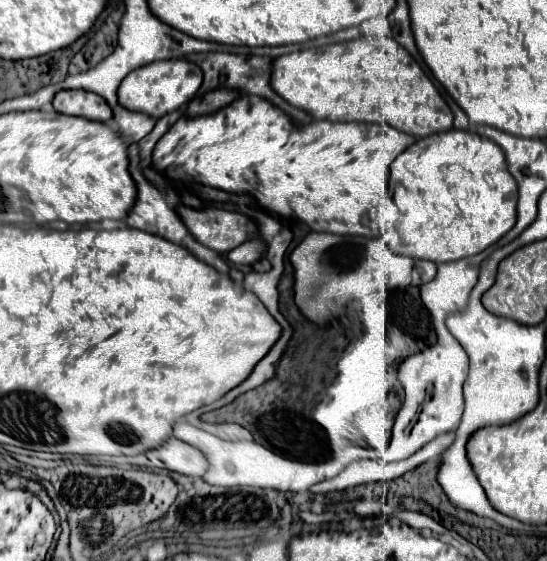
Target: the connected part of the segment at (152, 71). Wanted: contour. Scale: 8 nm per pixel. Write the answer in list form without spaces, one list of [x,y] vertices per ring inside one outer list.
[[[184,59],[156,61],[132,71],[118,87],[118,103],[128,111],[142,111],[154,119],[160,119],[182,105],[186,105],[202,85],[200,69]]]

